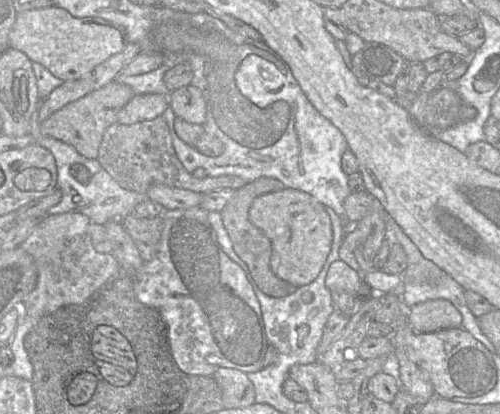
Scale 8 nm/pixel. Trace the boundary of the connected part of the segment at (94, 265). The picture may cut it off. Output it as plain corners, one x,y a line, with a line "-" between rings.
81,213
46,215
19,246
32,256
38,273
36,287
22,303
26,316
42,317
61,306
84,303
121,267
112,253
99,253
94,249
89,234
90,224
89,217

